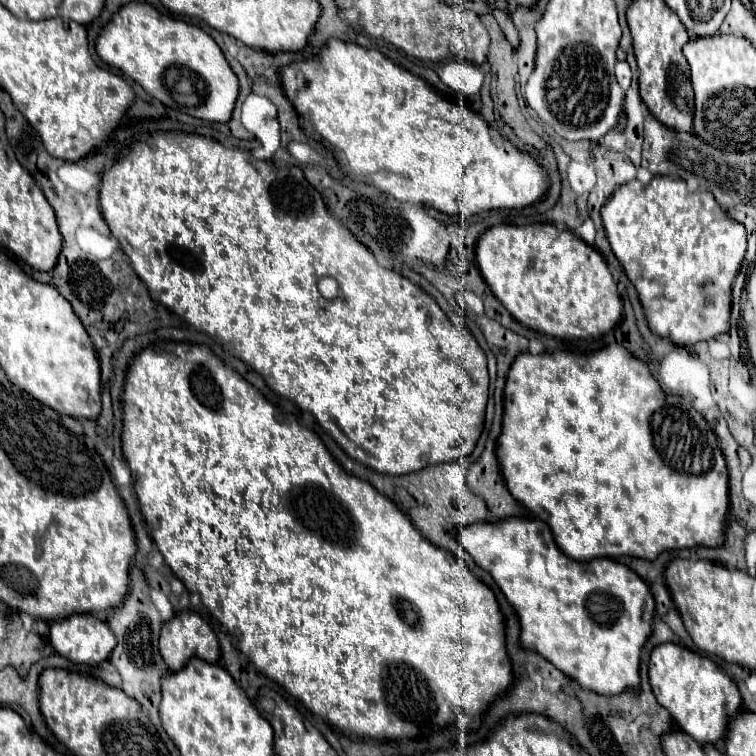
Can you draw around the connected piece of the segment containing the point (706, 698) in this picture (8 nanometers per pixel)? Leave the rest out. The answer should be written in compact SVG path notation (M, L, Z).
M679 643L657 645L649 661L649 683L661 707L665 707L679 727L697 743L715 743L725 735L727 721L741 711L741 693L713 661L689 651Z

